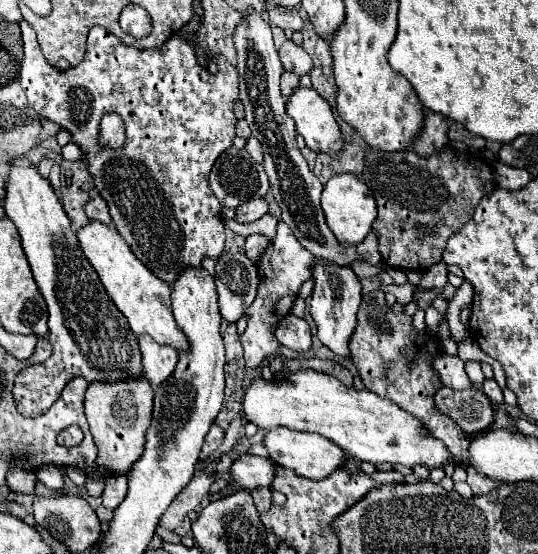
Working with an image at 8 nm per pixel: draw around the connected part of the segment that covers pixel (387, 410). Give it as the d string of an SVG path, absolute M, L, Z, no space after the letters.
M281 370L271 382L257 376L245 388L243 414L249 422L263 430L287 426L299 432L319 434L339 446L347 456L371 464L389 462L409 468L415 464L425 464L427 468L441 468L443 462L453 460L449 450L435 440L415 416L407 414L391 400L381 398L371 390L347 388L335 376L315 370Z

